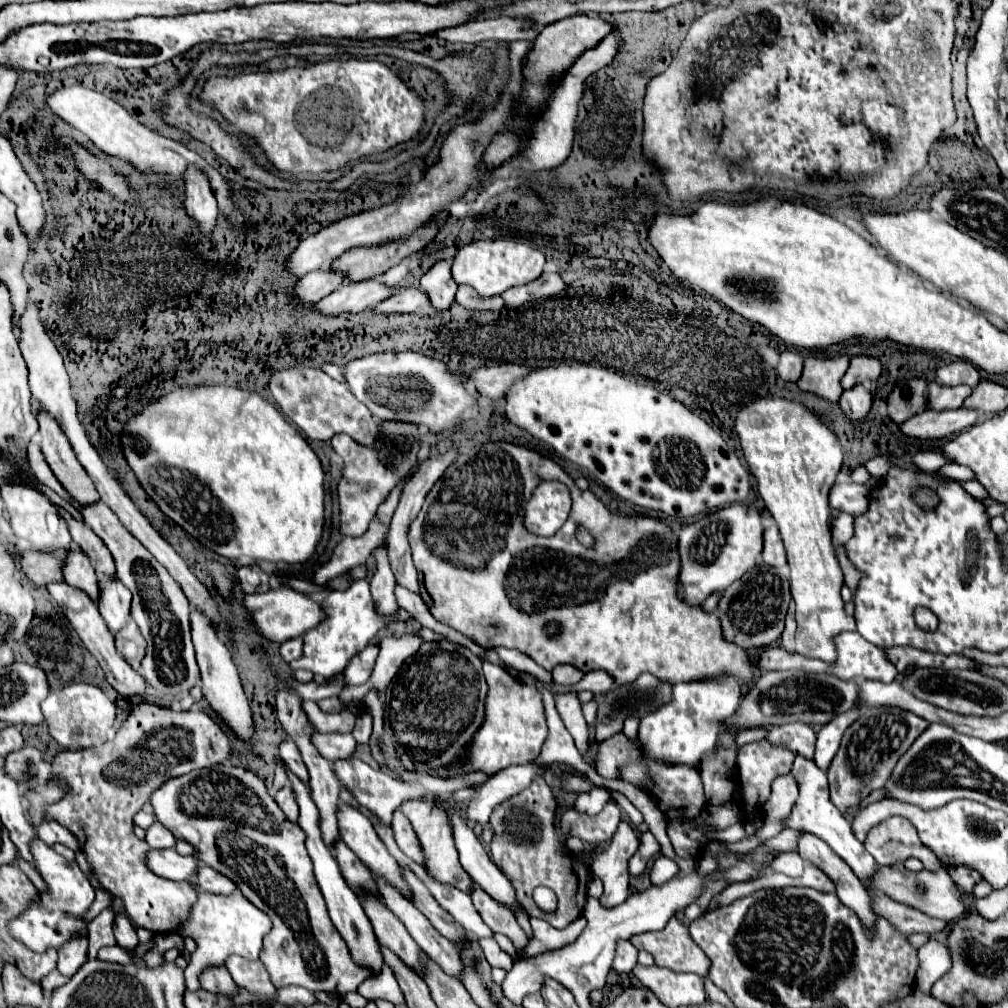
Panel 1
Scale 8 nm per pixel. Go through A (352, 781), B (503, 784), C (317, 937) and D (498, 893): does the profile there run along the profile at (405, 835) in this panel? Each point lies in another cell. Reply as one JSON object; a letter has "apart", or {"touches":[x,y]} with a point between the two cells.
{"A":{"touches":[392,816]},"B":"apart","C":"apart","D":"apart"}

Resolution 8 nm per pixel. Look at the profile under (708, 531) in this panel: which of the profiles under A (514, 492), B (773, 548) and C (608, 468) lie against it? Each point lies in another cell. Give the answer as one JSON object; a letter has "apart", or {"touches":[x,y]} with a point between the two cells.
{"A":{"touches":[679,574]},"B":{"touches":[763,539]},"C":{"touches":[726,505]}}

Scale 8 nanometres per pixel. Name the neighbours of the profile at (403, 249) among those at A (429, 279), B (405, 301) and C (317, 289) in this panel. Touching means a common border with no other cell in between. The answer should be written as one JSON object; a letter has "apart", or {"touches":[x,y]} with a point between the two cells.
{"A":"apart","B":"apart","C":{"touches":[340,272]}}

